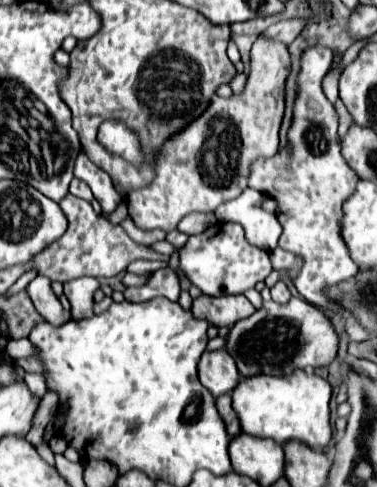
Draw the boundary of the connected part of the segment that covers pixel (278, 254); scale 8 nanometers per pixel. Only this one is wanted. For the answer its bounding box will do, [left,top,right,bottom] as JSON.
[269,248,303,278]

